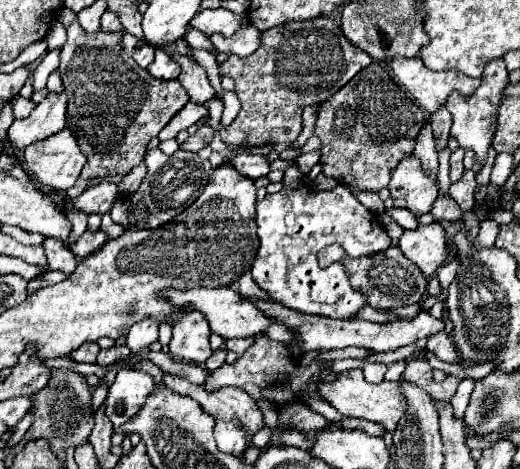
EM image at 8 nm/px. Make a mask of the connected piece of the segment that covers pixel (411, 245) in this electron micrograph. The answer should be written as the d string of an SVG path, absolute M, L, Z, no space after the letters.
M440 223L420 225L416 231L404 231L398 247L428 277L432 277L432 273L436 273L438 267L444 265L450 253Z

